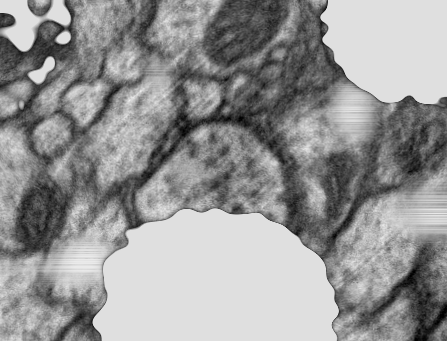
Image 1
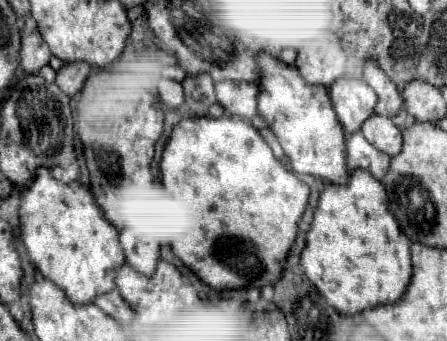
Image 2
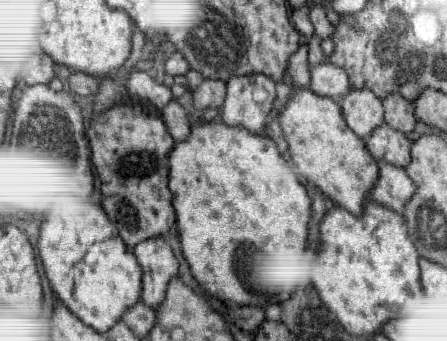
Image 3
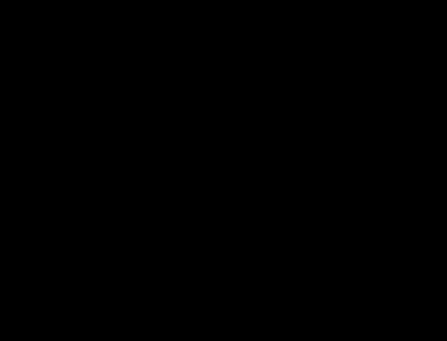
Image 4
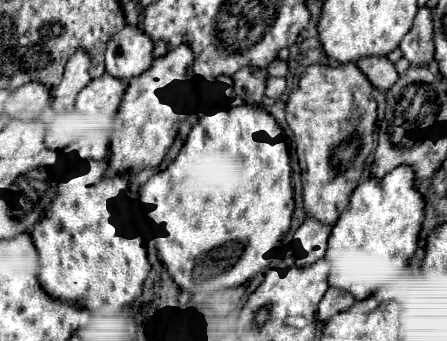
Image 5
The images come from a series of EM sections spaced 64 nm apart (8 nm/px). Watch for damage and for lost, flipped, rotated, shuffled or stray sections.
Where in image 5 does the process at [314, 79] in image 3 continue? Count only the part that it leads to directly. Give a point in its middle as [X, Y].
[130, 54]

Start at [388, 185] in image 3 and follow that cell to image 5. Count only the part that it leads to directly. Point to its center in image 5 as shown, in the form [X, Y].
[92, 145]

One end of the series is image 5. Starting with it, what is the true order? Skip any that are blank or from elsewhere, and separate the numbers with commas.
5, 2, 1, 3

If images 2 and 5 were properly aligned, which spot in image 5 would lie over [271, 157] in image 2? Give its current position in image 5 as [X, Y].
[182, 154]

